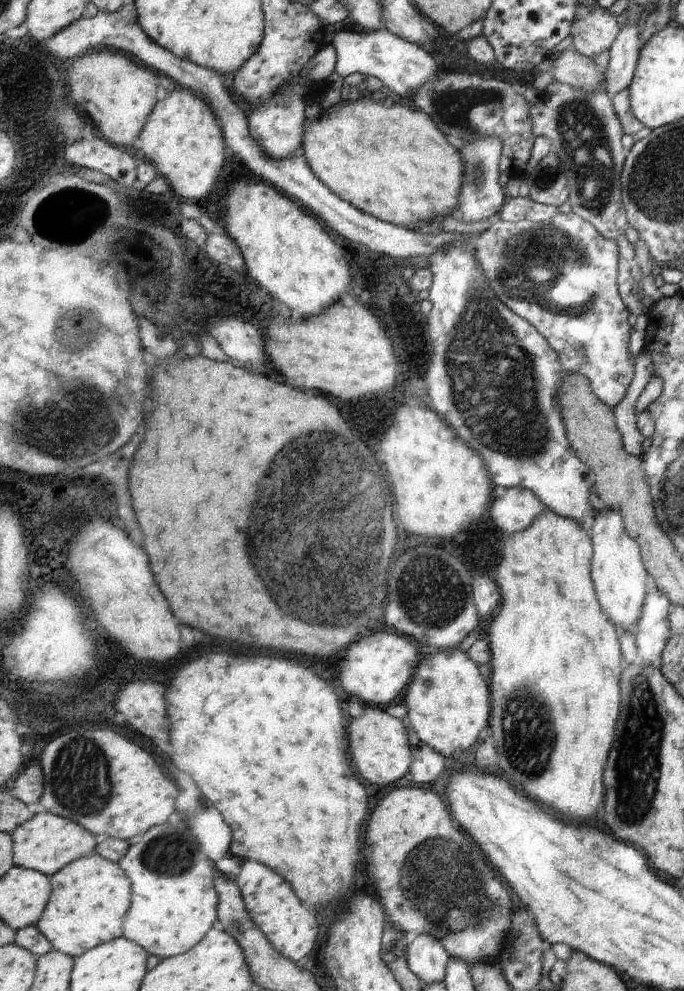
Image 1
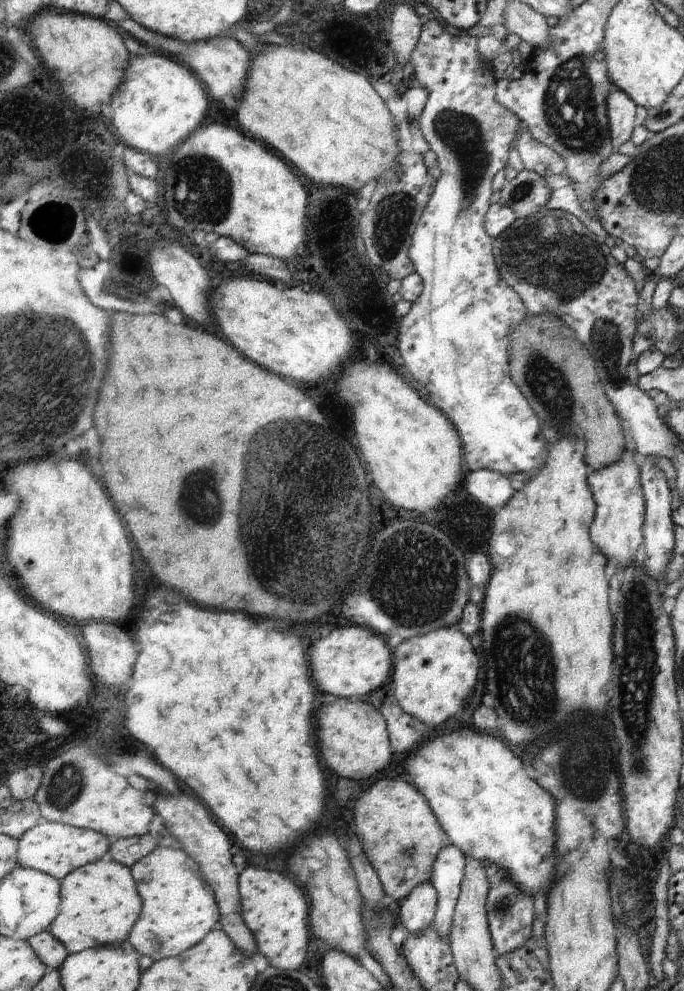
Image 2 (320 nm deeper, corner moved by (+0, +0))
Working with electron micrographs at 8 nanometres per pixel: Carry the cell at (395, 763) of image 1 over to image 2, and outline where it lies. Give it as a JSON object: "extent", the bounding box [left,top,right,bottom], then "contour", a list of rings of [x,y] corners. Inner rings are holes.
{"extent":[318,700,395,780],"contour":[[[338,700],[332,706],[324,704],[320,708],[318,718],[319,748],[322,749],[327,764],[330,764],[340,776],[366,780],[392,764],[395,748],[391,741],[389,722],[386,722],[385,714],[382,714],[378,707],[368,701]]]}

